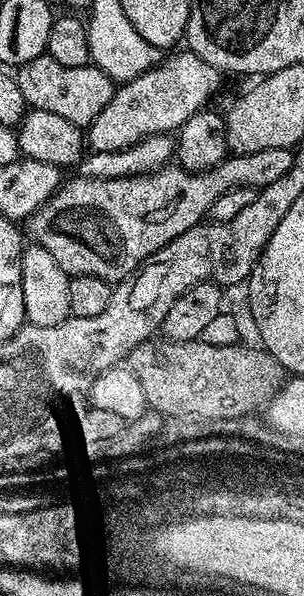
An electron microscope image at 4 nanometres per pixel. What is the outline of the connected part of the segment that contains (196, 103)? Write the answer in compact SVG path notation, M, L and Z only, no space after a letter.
M181 50L182 52L170 57L168 60L163 59L160 63L156 64L148 71L142 75L138 75L136 79L125 81L121 83L114 91L112 98L109 100L108 104L104 106L104 110L96 116L96 118L90 123L86 130L86 142L89 149L93 152L119 152L119 150L124 148L129 148L131 144L137 144L139 141L143 140L146 136L158 136L167 135L176 132L181 128L181 126L192 116L192 114L201 111L207 104L205 104L218 90L220 86L220 79L222 79L222 74L218 71L218 68L214 66L209 66L208 62L204 62L202 58L196 55L194 52L189 50Z

